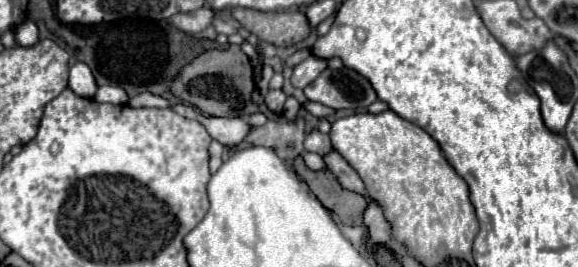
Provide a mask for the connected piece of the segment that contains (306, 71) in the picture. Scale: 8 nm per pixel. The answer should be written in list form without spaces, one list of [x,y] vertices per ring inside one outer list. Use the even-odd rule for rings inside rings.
[[[309,57],[305,59],[303,63],[299,63],[295,69],[293,69],[293,75],[291,75],[291,83],[299,89],[305,89],[309,83],[313,83],[321,71],[327,69],[327,61],[325,59],[317,59],[317,57]]]

